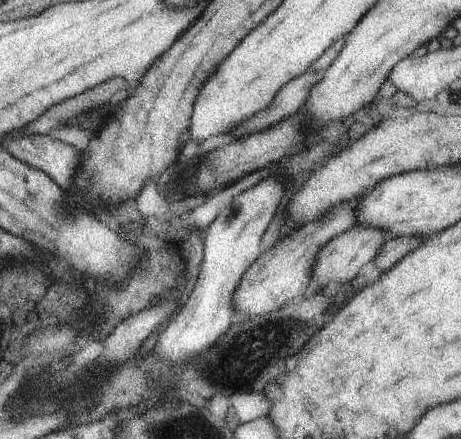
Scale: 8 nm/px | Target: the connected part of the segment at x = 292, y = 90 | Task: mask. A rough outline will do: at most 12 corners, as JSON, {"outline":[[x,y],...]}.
{"outline":[[324,70],[294,77],[263,111],[228,133],[240,138],[273,127],[305,107]]}

